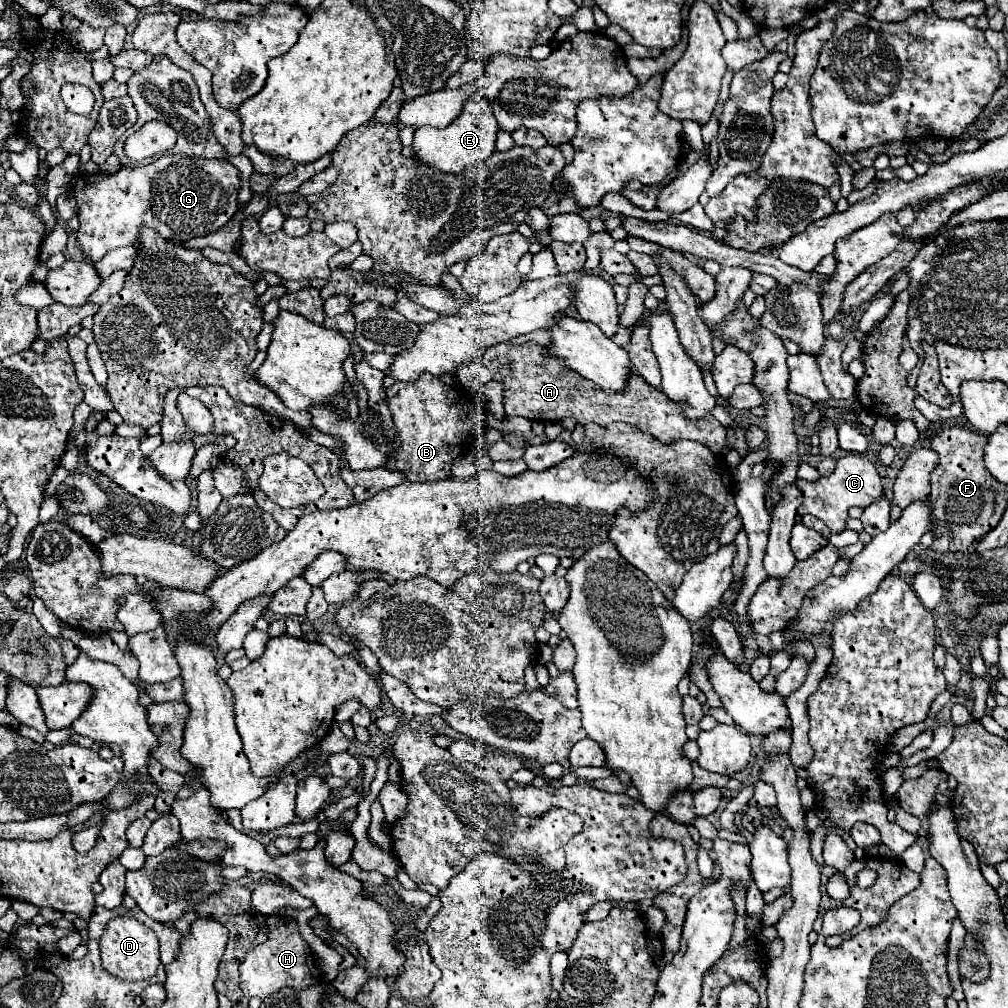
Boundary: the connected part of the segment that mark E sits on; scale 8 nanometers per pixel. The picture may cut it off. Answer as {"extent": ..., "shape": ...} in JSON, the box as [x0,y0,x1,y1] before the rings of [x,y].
{"extent":[413,94,499,174],"shape":[[[475,94],[465,102],[459,118],[455,118],[455,122],[451,122],[449,126],[441,130],[433,126],[417,128],[413,138],[413,148],[415,148],[417,160],[421,160],[423,164],[455,174],[455,172],[467,170],[473,164],[485,162],[495,150],[497,132],[499,132],[499,126],[487,98],[483,94]]]}

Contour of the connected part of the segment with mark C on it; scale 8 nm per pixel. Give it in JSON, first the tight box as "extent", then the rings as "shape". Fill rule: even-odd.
{"extent":[795,454,883,534],"shape":[[[853,454],[851,456],[845,456],[845,458],[839,458],[837,460],[837,468],[833,470],[831,476],[819,478],[817,482],[797,480],[795,484],[799,486],[799,490],[805,496],[803,514],[817,516],[835,534],[845,530],[847,510],[851,506],[869,506],[869,504],[877,502],[883,496],[883,486],[881,486],[881,480],[879,480],[879,474],[877,474],[873,462],[867,460],[865,456],[853,456]]]}

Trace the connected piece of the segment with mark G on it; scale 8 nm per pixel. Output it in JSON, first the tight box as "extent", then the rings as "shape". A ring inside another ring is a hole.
{"extent":[70,154,241,262],"shape":[[[165,154],[147,166],[121,168],[115,174],[80,174],[70,190],[77,200],[81,222],[75,246],[87,260],[97,262],[109,250],[133,246],[137,230],[143,226],[157,228],[167,240],[189,240],[217,232],[237,212],[241,180],[239,170],[227,160],[211,162]]]}

